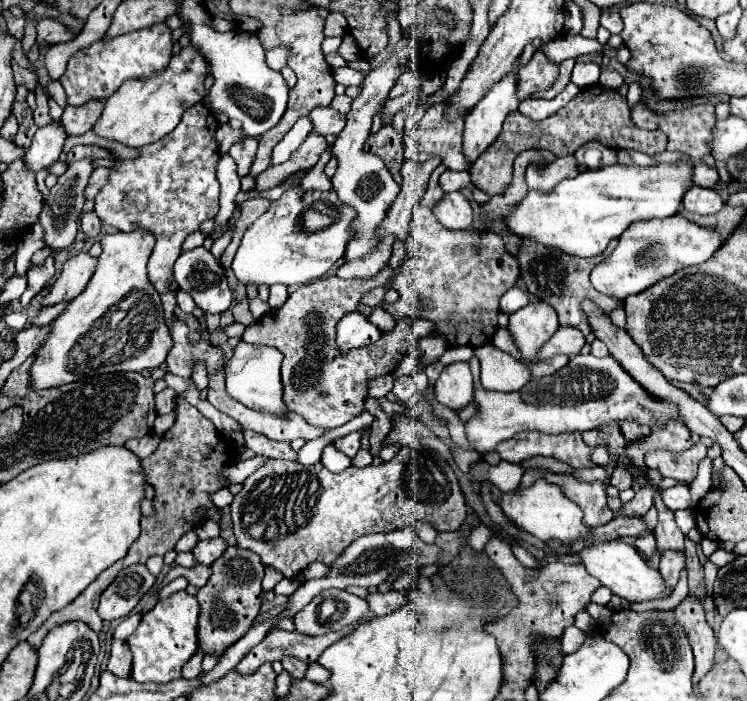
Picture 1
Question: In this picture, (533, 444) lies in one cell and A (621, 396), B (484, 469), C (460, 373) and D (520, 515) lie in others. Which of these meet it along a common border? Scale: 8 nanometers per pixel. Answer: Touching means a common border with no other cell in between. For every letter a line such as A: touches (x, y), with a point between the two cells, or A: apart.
A: touches (537, 431)
B: touches (511, 461)
C: apart
D: apart

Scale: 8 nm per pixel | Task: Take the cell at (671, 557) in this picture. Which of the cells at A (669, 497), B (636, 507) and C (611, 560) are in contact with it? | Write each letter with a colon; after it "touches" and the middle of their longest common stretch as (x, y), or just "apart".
A: apart
B: apart
C: touches (663, 579)

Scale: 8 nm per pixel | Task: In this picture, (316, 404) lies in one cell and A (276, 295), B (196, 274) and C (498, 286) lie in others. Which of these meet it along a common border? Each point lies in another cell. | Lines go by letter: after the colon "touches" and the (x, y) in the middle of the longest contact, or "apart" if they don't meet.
A: touches (281, 305)
B: apart
C: touches (407, 317)

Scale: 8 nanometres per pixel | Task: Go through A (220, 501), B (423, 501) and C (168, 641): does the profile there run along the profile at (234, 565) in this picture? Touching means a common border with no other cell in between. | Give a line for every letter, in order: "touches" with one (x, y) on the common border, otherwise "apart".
A: apart
B: touches (254, 552)
C: touches (196, 622)

